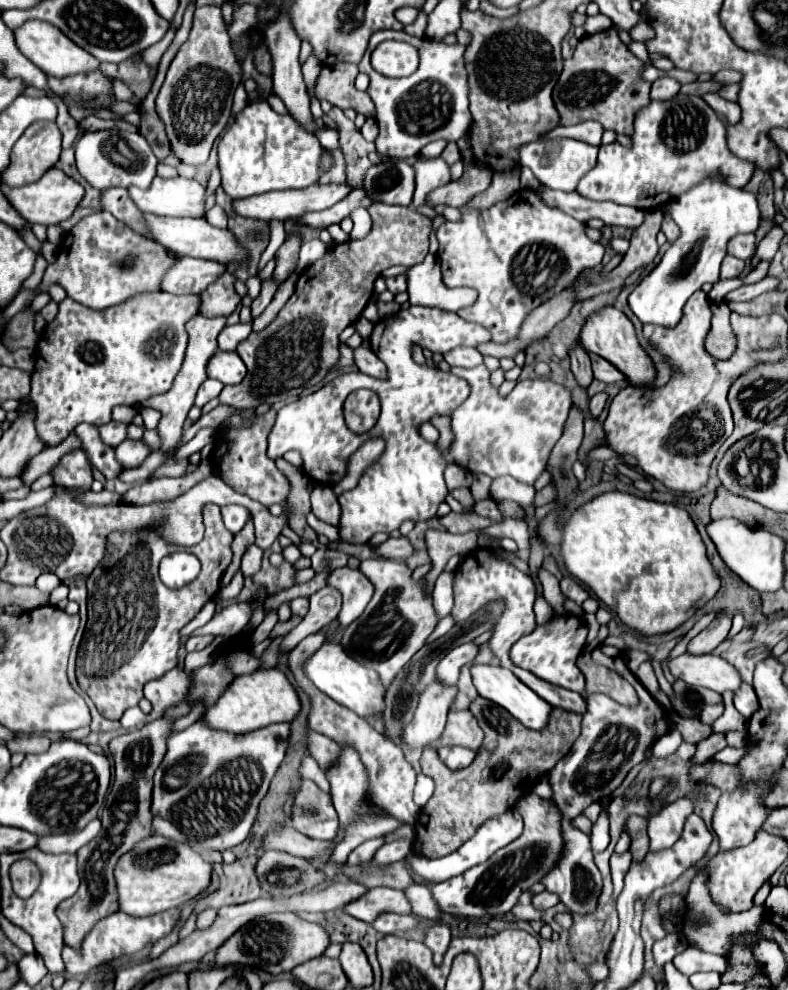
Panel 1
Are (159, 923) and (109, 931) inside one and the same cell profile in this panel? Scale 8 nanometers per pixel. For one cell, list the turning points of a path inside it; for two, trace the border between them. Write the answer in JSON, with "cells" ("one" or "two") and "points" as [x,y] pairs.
{"cells":"one","points":[[149,930],[123,935]]}

